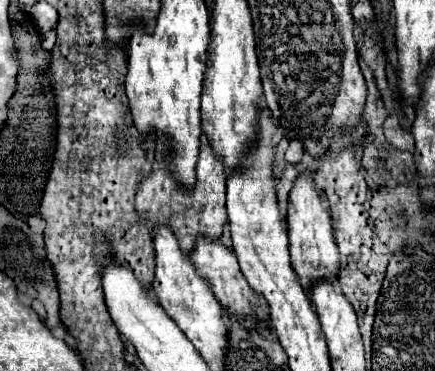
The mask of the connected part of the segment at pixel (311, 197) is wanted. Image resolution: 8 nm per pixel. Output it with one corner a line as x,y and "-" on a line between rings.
303,171
297,175
287,201
287,227
289,227
289,251
291,265
301,279
301,285
309,291
311,281
335,279
339,269
339,249
333,233
333,219
325,203
325,193
315,183
315,171

